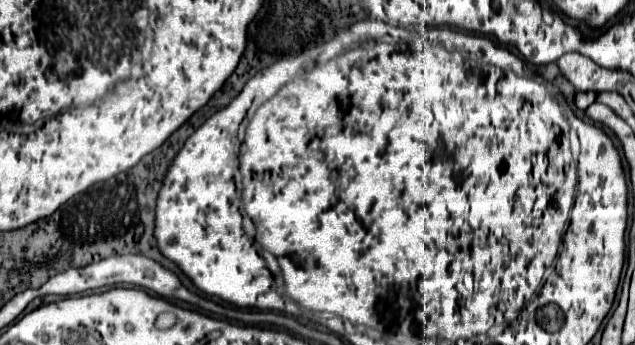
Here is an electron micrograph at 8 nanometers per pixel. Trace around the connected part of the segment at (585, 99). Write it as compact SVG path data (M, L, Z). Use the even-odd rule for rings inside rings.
M576 92L576 96L574 96L574 106L576 106L578 110L586 110L594 100L596 100L596 92Z

